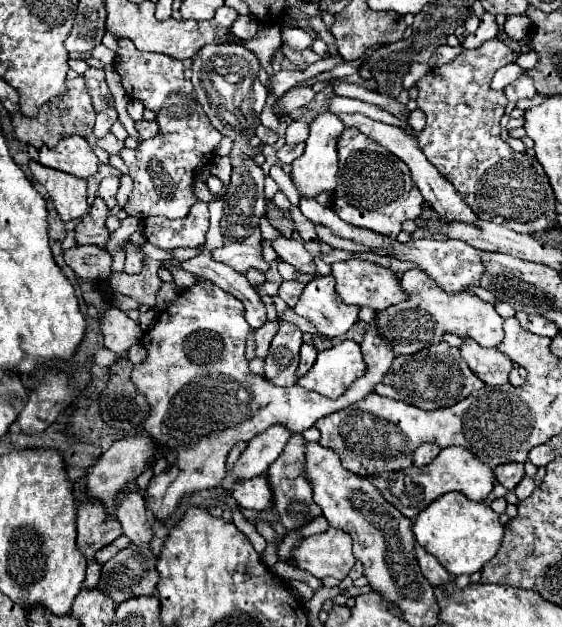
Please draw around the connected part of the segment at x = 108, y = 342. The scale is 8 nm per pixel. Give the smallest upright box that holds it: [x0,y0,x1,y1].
[102,307,142,355]

